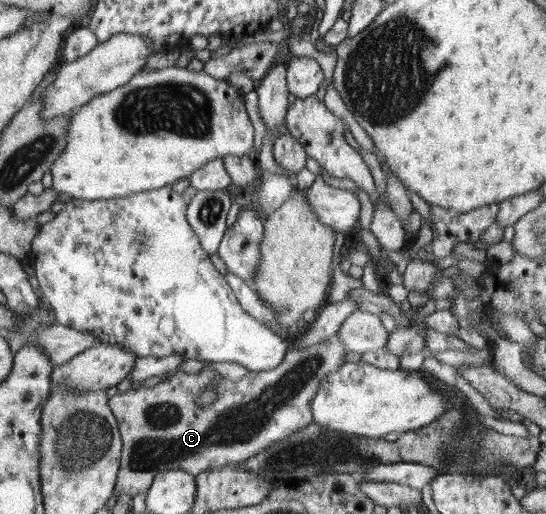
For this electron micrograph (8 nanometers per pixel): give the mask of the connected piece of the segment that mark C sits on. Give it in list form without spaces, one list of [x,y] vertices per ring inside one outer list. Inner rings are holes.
[[[335,336],[331,337],[329,340],[325,340],[327,346],[323,346],[322,343],[318,345],[307,347],[304,350],[298,351],[288,351],[287,357],[284,358],[284,361],[277,365],[276,368],[271,369],[270,371],[261,371],[261,372],[249,372],[245,377],[239,380],[227,380],[221,377],[217,371],[211,368],[203,368],[202,371],[199,371],[195,374],[185,374],[182,372],[172,373],[170,377],[166,380],[157,383],[154,387],[146,389],[144,387],[139,387],[135,385],[133,389],[128,390],[121,394],[116,394],[115,396],[108,399],[109,405],[111,406],[112,413],[116,416],[117,421],[120,423],[120,433],[123,443],[123,456],[120,460],[120,473],[119,479],[117,479],[117,485],[113,488],[113,493],[117,496],[125,495],[129,493],[131,496],[136,496],[138,493],[144,493],[149,489],[149,486],[153,483],[153,480],[160,473],[165,473],[165,471],[175,471],[175,469],[183,469],[191,475],[197,475],[203,471],[213,471],[213,469],[227,468],[229,465],[237,466],[241,463],[249,460],[251,457],[256,456],[257,453],[265,452],[265,449],[268,449],[271,445],[274,445],[279,440],[284,440],[286,437],[291,436],[297,431],[300,431],[301,428],[313,423],[313,397],[316,396],[318,391],[318,386],[320,385],[320,380],[322,377],[328,377],[330,373],[336,371],[337,368],[342,367],[345,363],[344,356],[347,354],[344,351],[344,346],[341,344],[341,341]],[[206,385],[214,385],[214,391],[216,391],[216,401],[211,403],[211,405],[197,405],[196,398]]]

